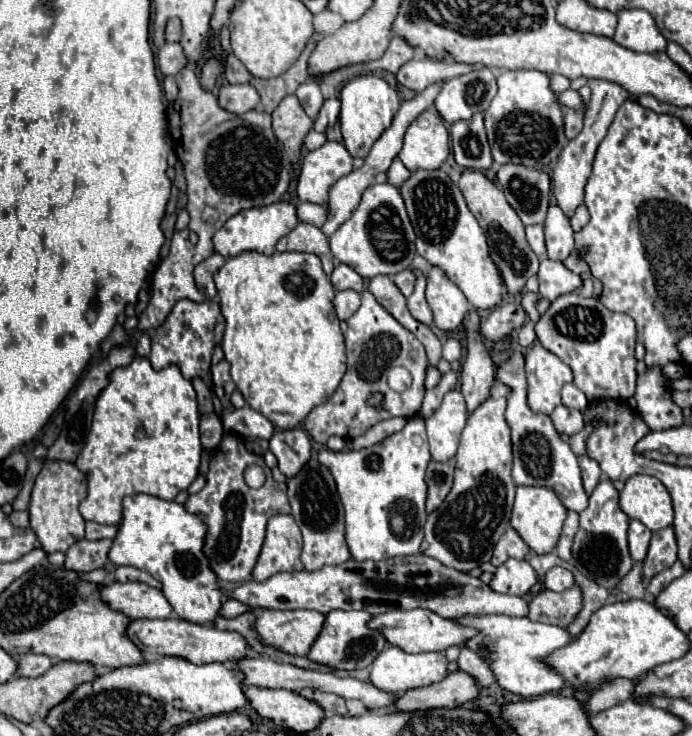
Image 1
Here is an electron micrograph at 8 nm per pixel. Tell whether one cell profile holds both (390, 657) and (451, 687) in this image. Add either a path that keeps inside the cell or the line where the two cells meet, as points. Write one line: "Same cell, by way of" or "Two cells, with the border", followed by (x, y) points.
Two cells, with the border (397, 695), (403, 694), (406, 690), (411, 690), (412, 688), (437, 684), (445, 679), (449, 673)

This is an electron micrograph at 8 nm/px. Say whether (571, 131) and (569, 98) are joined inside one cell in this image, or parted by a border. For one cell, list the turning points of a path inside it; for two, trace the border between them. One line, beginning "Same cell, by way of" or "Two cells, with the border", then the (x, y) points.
Two cells, with the border (564, 108), (575, 108), (576, 110), (584, 112)

